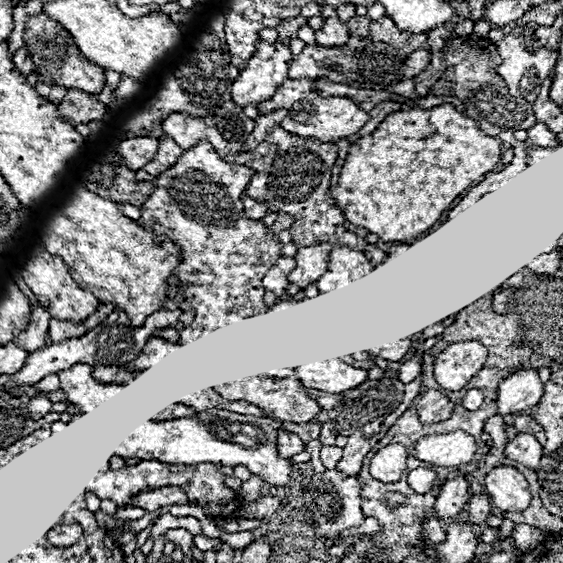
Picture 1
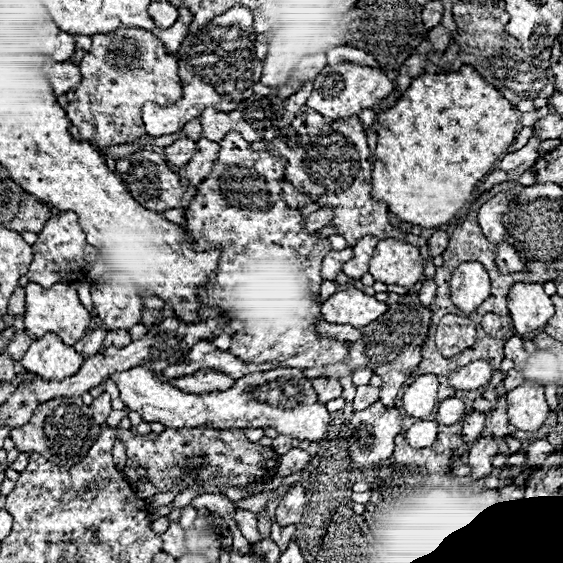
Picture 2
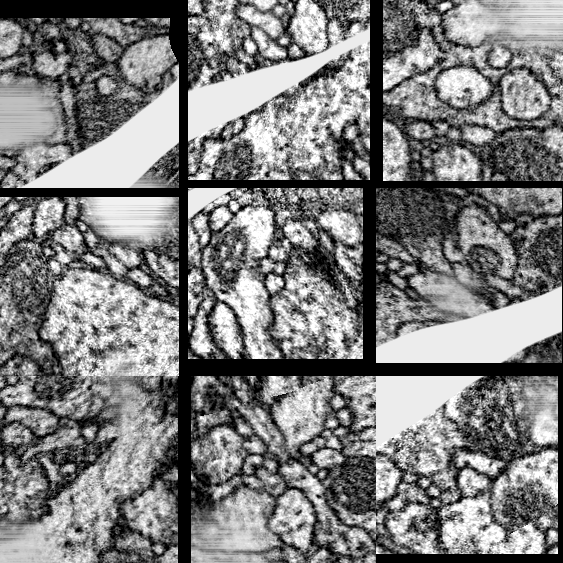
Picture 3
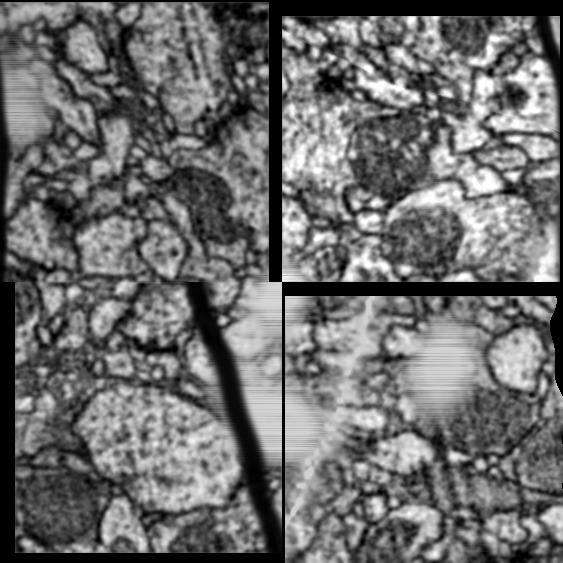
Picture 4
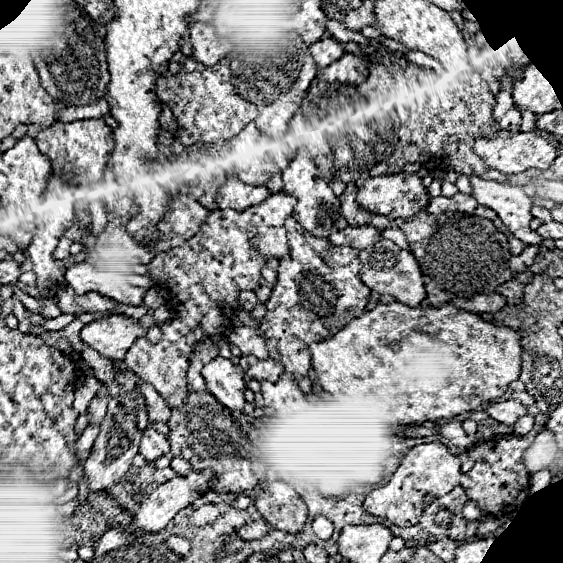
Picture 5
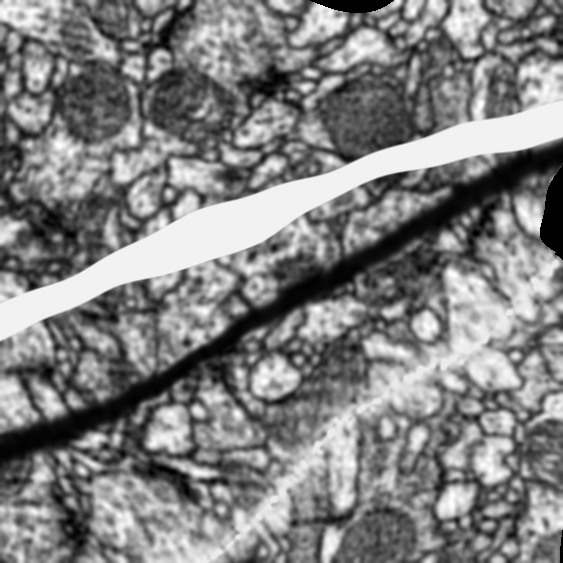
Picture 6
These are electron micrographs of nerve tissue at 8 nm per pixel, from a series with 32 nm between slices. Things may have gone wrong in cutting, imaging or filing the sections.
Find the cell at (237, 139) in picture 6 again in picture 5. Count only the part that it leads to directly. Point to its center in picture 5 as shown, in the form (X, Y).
(401, 196)

